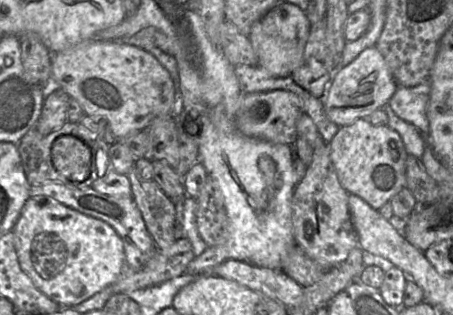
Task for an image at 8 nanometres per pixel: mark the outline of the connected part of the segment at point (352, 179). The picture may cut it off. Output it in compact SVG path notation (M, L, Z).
M366 119L340 126L330 141L330 158L342 187L378 210L404 186L407 152L402 138L387 125L375 126Z

